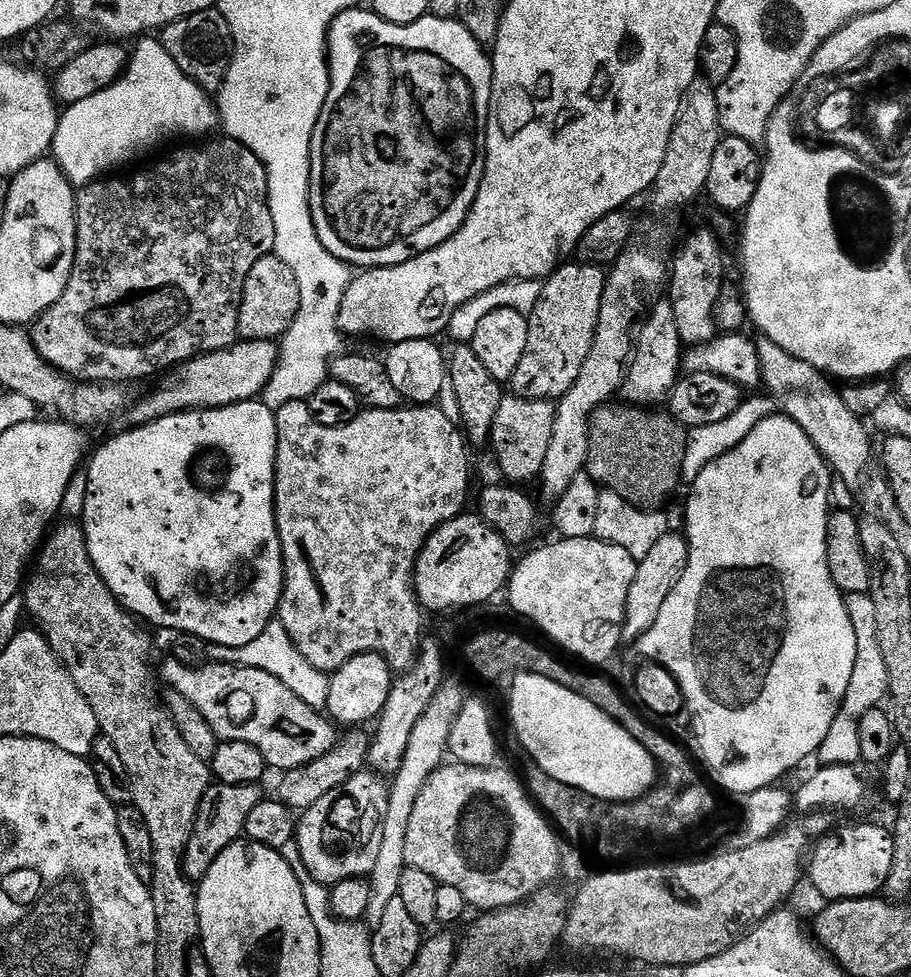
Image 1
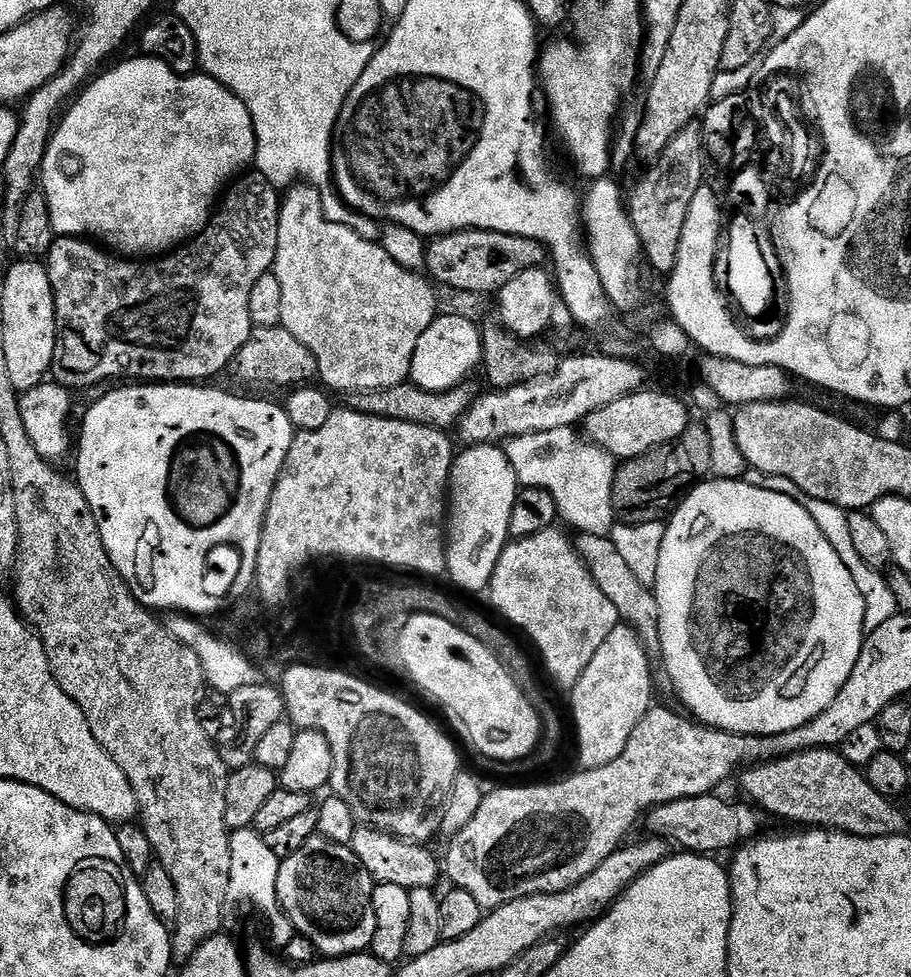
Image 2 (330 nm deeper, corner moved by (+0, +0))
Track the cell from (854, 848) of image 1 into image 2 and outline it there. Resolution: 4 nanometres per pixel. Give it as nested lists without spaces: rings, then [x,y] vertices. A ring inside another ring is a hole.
[[[709,794],[659,804],[657,808],[647,813],[646,824],[648,820],[649,828],[647,831],[673,845],[681,844],[684,847],[681,849],[688,854],[720,854],[716,852],[724,852],[732,847],[735,849],[761,835],[760,809],[751,803],[743,803],[727,804],[720,794]]]

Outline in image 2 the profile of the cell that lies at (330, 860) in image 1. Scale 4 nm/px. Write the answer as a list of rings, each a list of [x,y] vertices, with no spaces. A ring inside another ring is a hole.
[[[315,835],[290,858],[281,860],[278,870],[278,902],[280,908],[288,916],[293,929],[306,937],[321,957],[349,956],[355,952],[367,952],[374,942],[374,910],[372,909],[372,876],[360,864],[347,844],[330,842],[328,837]]]

